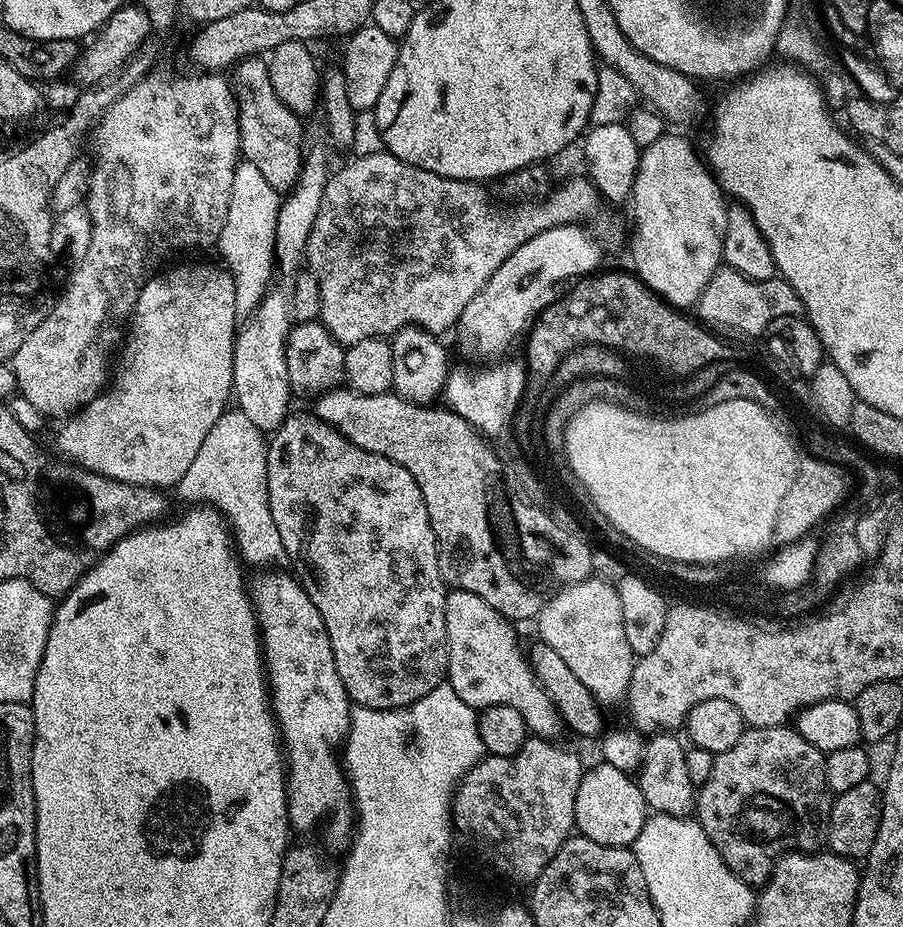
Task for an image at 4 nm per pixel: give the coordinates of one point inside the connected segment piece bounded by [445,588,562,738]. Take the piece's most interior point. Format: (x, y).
(486, 666)

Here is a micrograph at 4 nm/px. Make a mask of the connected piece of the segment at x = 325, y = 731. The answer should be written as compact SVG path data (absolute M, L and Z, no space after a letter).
M260 570L257 576L250 580L250 595L252 604L256 607L256 620L260 624L260 643L264 653L264 670L268 678L268 687L270 689L270 703L272 705L272 714L276 717L276 727L280 729L280 738L286 757L286 779L288 782L288 822L293 829L300 832L308 832L311 828L316 828L319 824L328 824L328 836L332 840L347 841L354 832L354 801L352 799L352 789L348 786L348 777L345 776L342 767L341 757L338 755L338 749L342 741L348 734L348 722L352 717L350 709L350 699L347 694L346 686L343 685L342 678L339 677L338 667L335 666L334 652L331 649L330 638L327 636L326 626L323 624L323 618L319 610L314 606L314 602L308 597L308 591L303 583L295 575L287 576L280 570Z

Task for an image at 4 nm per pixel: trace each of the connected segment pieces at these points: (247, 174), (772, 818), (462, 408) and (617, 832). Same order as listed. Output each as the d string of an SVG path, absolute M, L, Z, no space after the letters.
M241 162L234 170L234 186L230 190L230 206L226 210L226 222L222 226L222 234L218 241L220 248L219 259L223 261L234 278L234 306L237 317L247 318L262 302L262 298L270 291L272 280L272 268L277 267L276 263L276 227L278 226L278 214L280 213L281 193L270 186L258 170L258 166Z
M749 727L730 750L715 753L715 758L710 778L699 785L694 816L706 830L710 842L714 842L726 866L730 866L742 882L763 886L771 878L782 850L815 852L827 841L828 817L834 796L826 786L825 753L810 746L795 727Z
M492 362L487 366L474 367L478 368L453 367L449 371L442 393L443 403L485 437L496 438L494 436L500 436L505 431L504 436L513 427L513 420L521 407L519 404L525 399L520 389L526 370L521 370L514 362Z
M600 762L597 768L585 771L576 795L575 831L602 846L627 848L635 845L642 826L648 821L650 809L642 798L639 783L629 773Z

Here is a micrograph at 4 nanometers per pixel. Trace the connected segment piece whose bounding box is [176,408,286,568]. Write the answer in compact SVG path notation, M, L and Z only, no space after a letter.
M237 408L225 410L218 421L210 428L203 439L201 449L194 456L193 462L186 470L186 474L176 485L176 490L190 504L203 504L215 508L227 520L229 529L233 533L233 543L240 558L245 563L252 563L256 568L276 566L286 558L282 538L278 535L278 526L270 514L269 492L267 482L267 452L268 440L265 433L258 430L246 414Z

